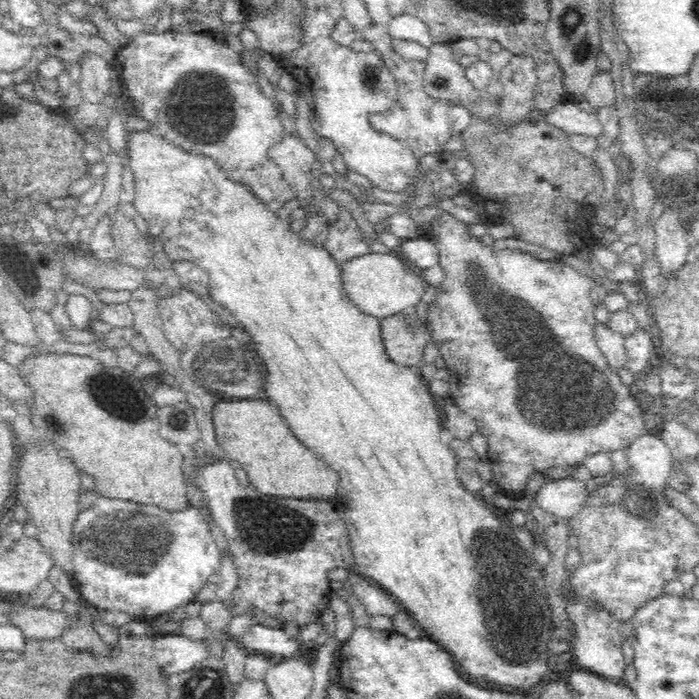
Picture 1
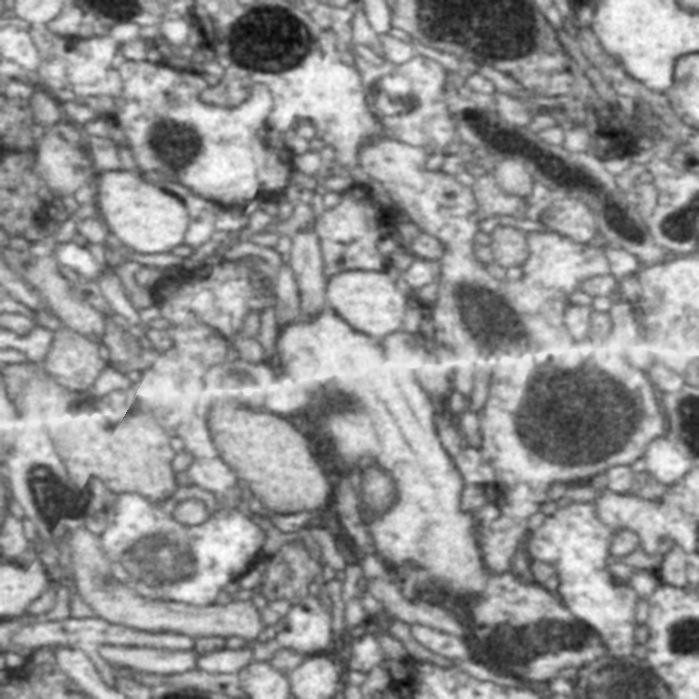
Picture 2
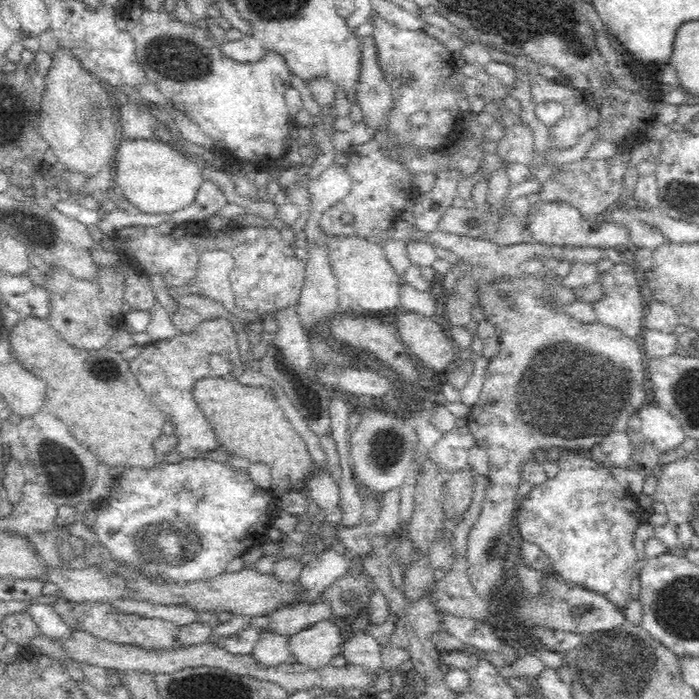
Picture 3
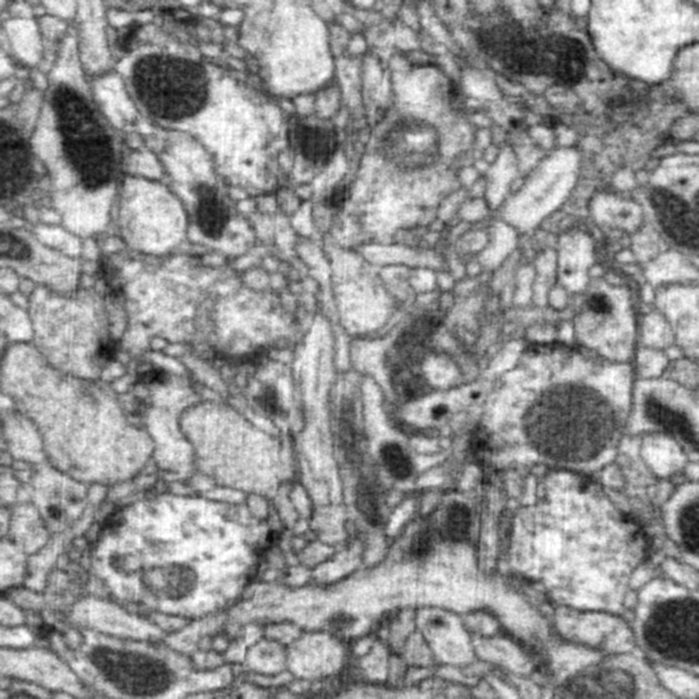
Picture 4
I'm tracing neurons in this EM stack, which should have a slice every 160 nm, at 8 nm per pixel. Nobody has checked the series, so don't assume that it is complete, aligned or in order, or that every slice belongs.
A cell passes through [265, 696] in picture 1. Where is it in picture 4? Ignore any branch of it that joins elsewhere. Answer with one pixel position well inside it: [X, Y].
[266, 657]

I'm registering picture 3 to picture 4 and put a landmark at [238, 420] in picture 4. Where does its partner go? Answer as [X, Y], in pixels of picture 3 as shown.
[245, 382]

